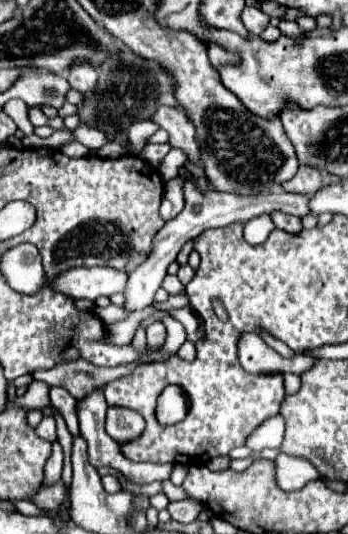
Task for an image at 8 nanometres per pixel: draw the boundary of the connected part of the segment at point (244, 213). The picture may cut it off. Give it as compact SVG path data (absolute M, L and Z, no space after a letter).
M184 181L182 185L184 189L184 209L170 219L160 233L156 233L152 245L152 253L148 255L148 259L136 267L136 271L130 273L128 277L128 289L124 293L126 301L124 301L124 309L126 311L140 311L144 307L148 307L150 303L154 303L154 295L160 289L164 277L166 277L166 269L172 261L176 261L176 255L180 253L180 249L184 247L186 241L198 237L204 229L210 227L224 227L230 225L234 221L246 223L248 219L260 217L262 213L272 213L272 211L282 211L288 215L296 215L296 217L304 217L308 213L308 201L310 195L296 195L296 193L264 193L264 195L252 195L252 197L240 197L234 193L220 193L220 191L202 191L198 185L194 185L192 181Z

